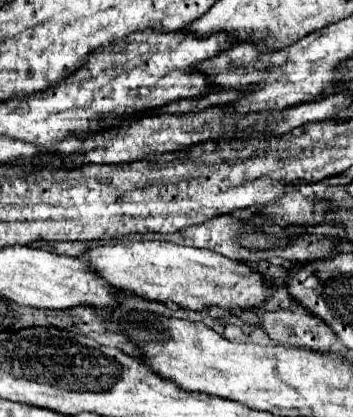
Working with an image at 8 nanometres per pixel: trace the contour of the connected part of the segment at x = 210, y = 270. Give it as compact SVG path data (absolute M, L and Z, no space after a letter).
M122 240L116 244L92 246L80 258L114 288L128 290L146 300L172 300L188 310L202 310L204 306L220 306L224 310L250 308L268 298L266 282L258 272L212 250L160 240Z

